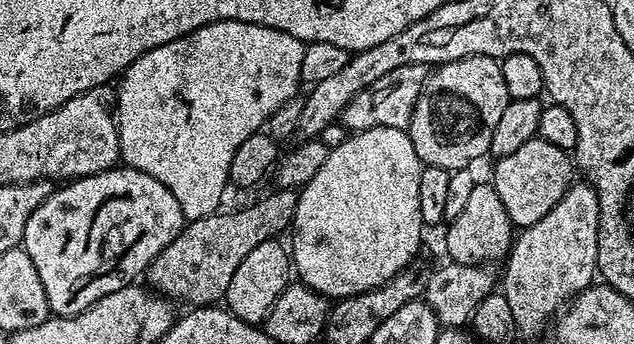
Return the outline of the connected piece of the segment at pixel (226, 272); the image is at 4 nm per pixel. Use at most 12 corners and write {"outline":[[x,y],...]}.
{"outline":[[299,193],[184,223],[146,283],[222,301],[245,254],[292,227]]}

